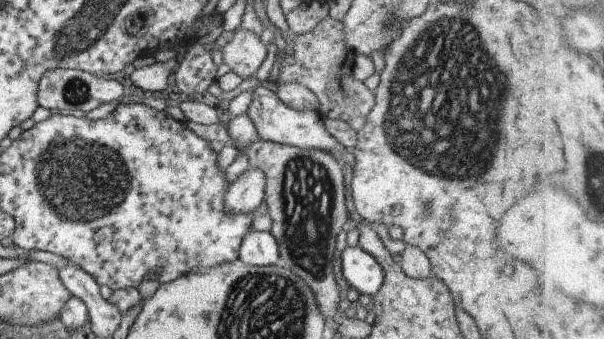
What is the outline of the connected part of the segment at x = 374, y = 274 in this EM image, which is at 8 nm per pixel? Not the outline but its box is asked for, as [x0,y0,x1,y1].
[341,245,383,294]

